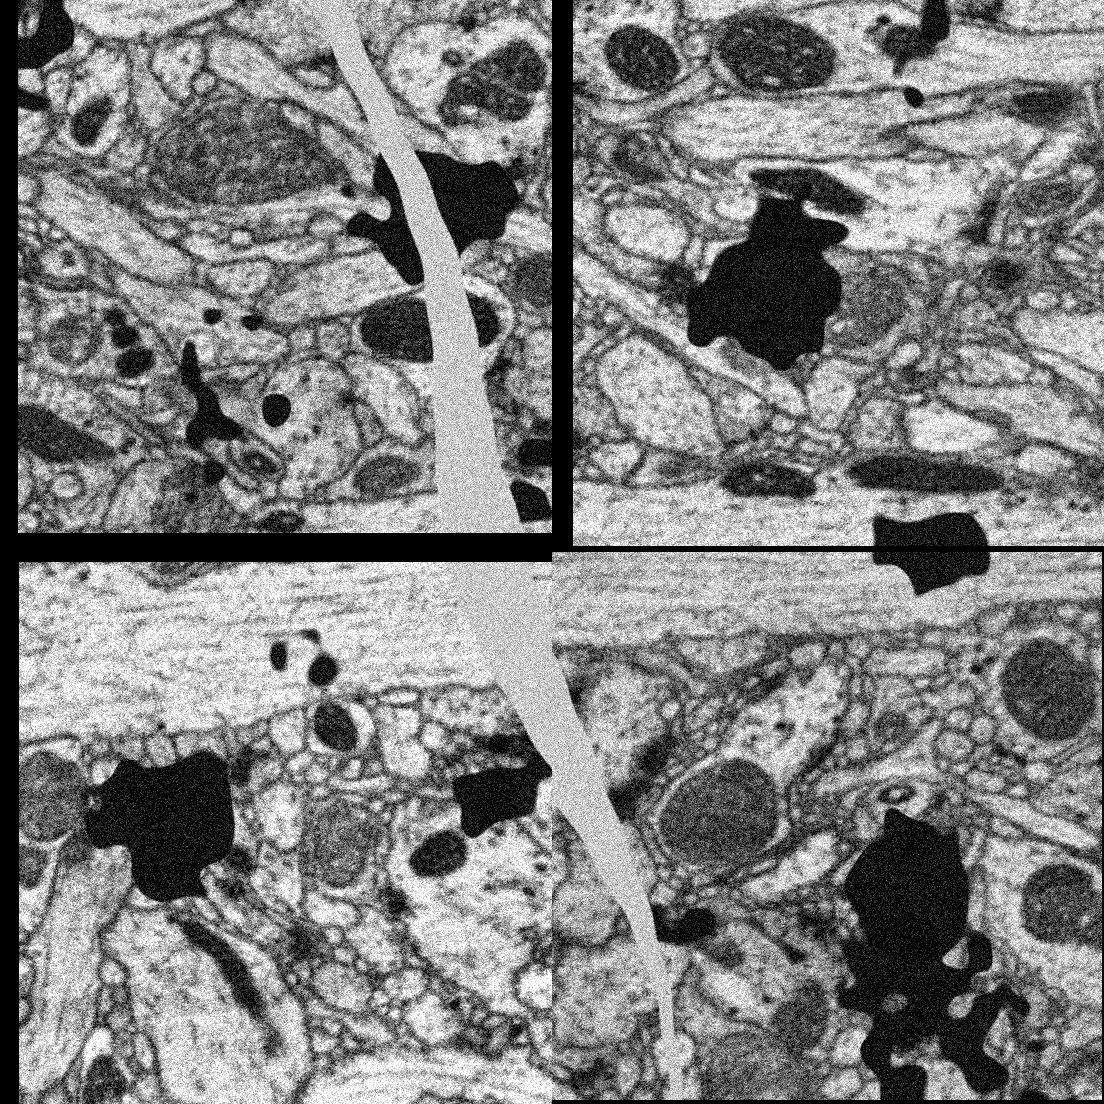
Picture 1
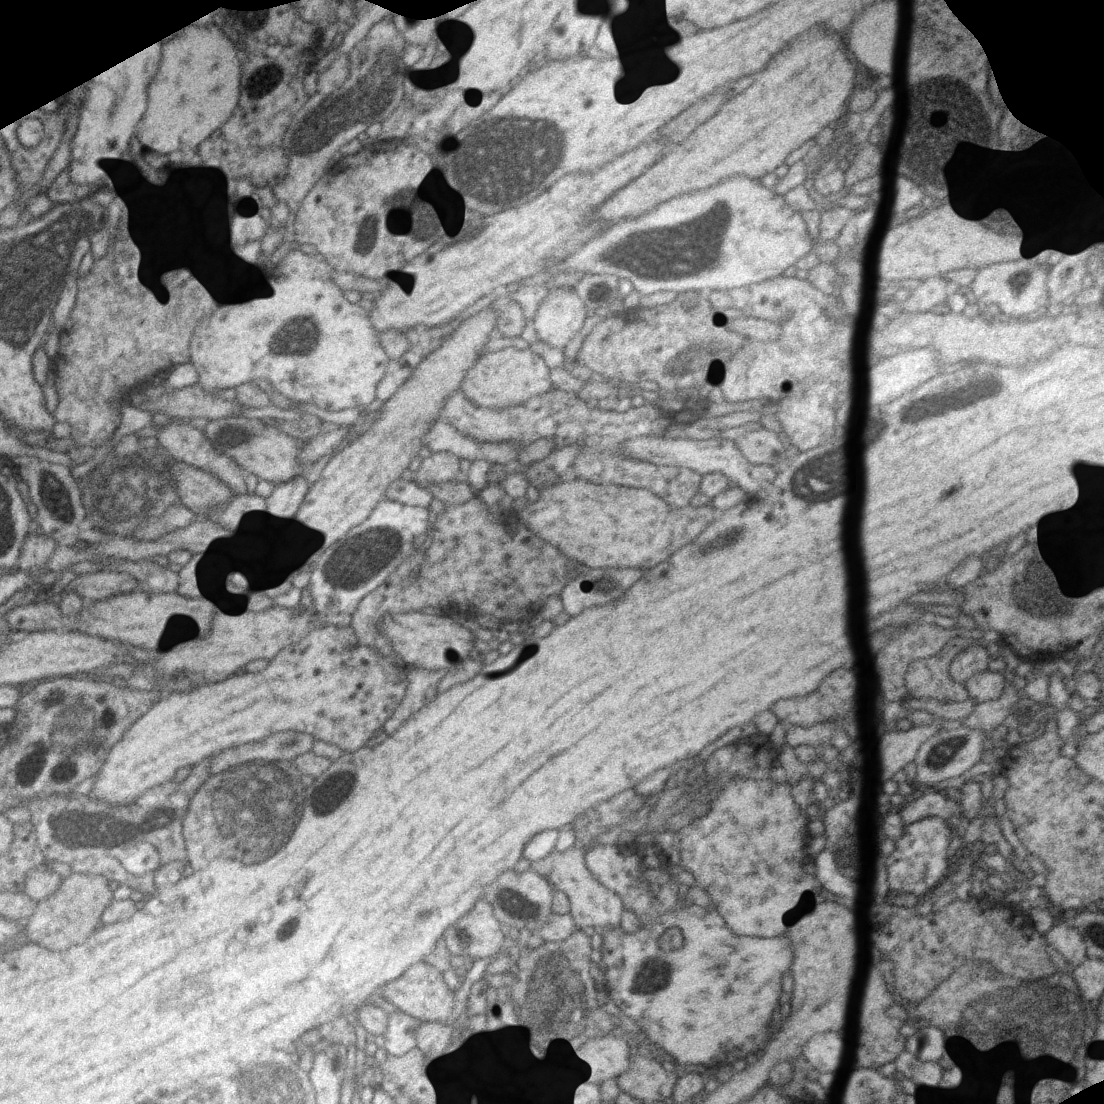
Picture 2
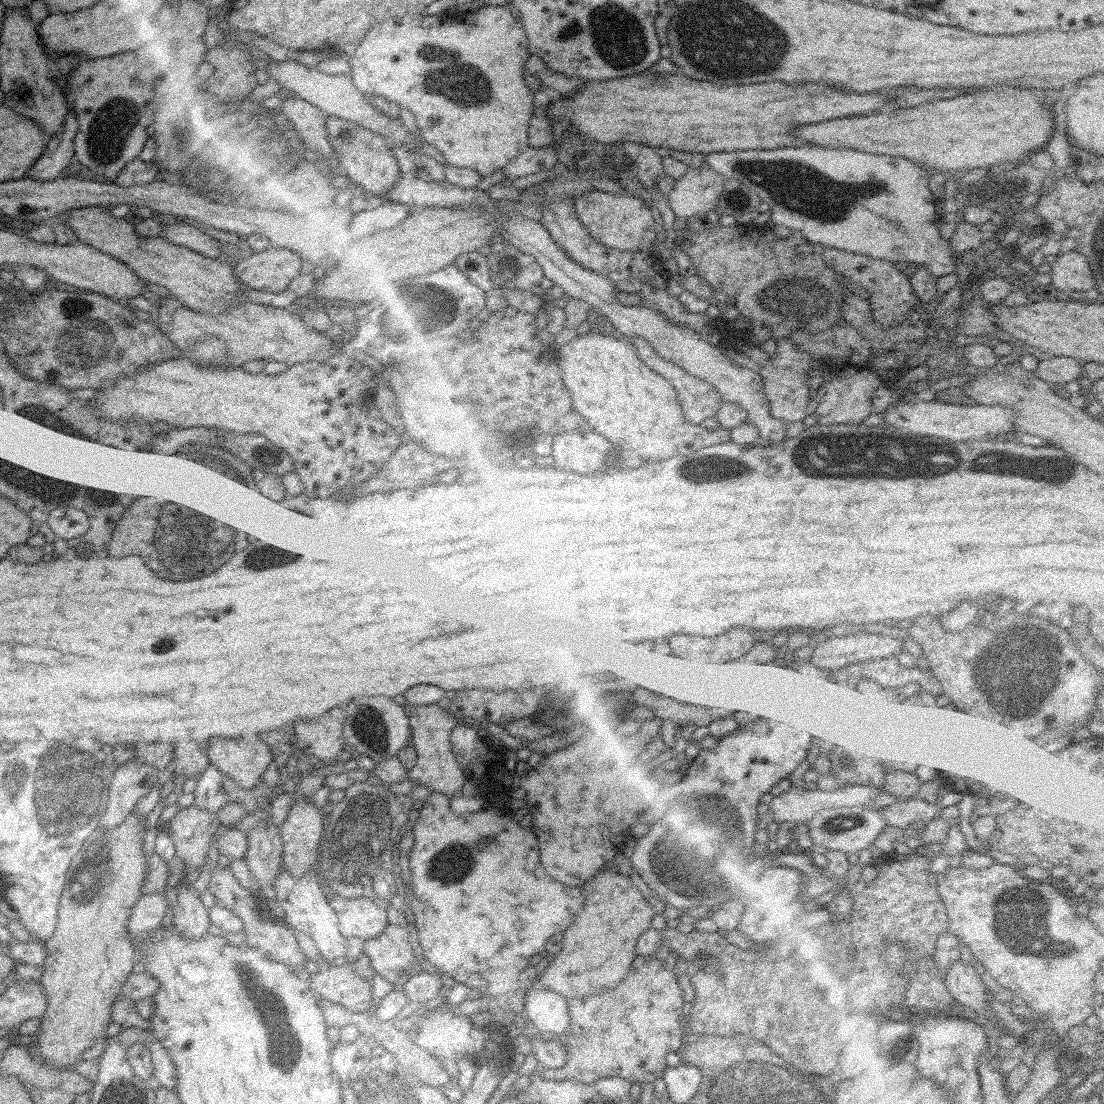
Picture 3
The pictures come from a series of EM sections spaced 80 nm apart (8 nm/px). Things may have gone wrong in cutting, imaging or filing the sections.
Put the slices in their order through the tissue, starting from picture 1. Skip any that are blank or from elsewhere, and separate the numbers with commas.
1, 3, 2

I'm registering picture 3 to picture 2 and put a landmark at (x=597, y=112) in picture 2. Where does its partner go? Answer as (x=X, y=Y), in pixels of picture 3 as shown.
(x=824, y=45)

